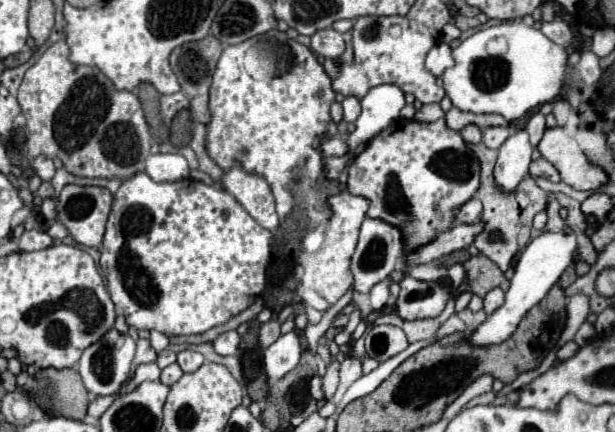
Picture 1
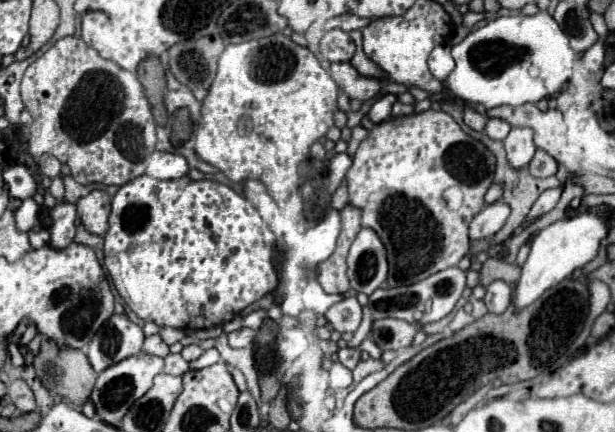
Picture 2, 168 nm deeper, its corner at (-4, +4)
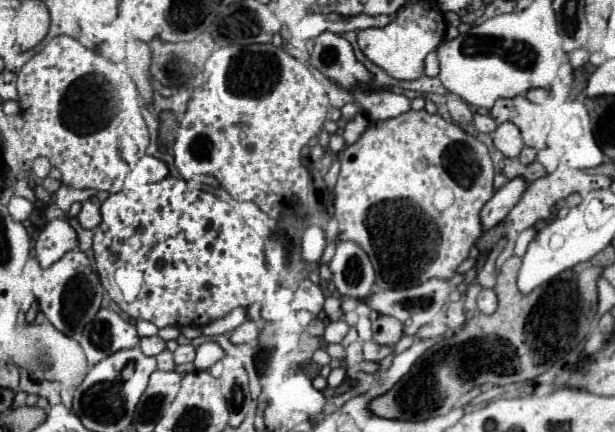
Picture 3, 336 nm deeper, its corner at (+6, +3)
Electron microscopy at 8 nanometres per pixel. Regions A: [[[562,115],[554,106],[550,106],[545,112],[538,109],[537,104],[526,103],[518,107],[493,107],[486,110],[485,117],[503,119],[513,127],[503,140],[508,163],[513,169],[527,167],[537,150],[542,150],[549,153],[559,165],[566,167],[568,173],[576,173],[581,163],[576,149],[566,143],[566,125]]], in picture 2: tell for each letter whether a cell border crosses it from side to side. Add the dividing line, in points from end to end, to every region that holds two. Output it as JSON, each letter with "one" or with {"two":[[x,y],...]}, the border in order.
{"A":{"two":[[513,127],[526,126],[530,128],[533,131],[532,142],[537,149]]}}

